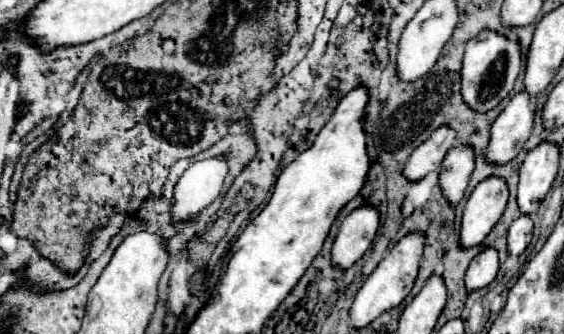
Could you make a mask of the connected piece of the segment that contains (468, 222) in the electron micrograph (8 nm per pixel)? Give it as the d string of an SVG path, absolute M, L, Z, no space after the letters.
M487 177L481 181L467 199L461 223L461 245L479 245L505 211L509 187L503 177Z

